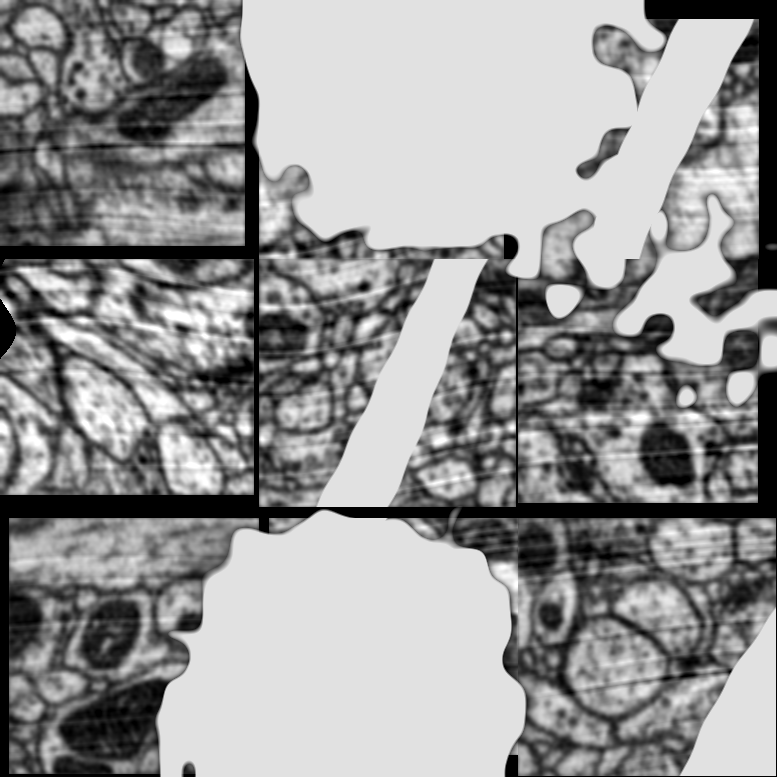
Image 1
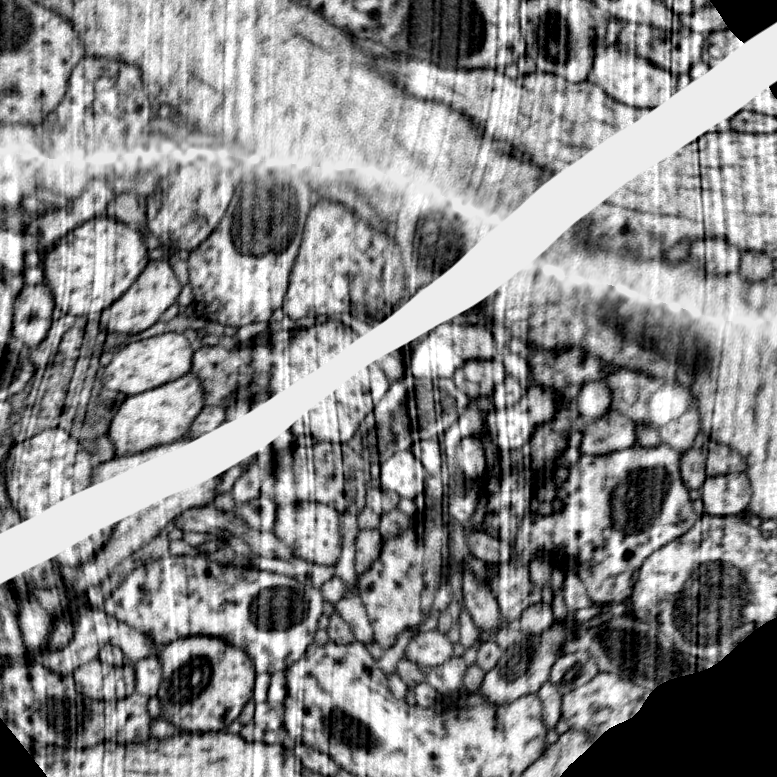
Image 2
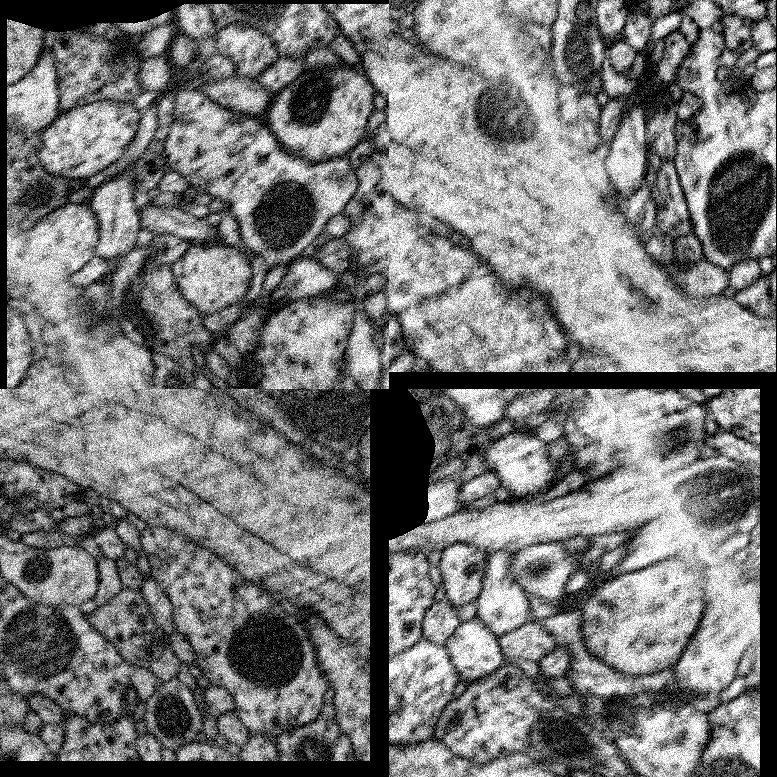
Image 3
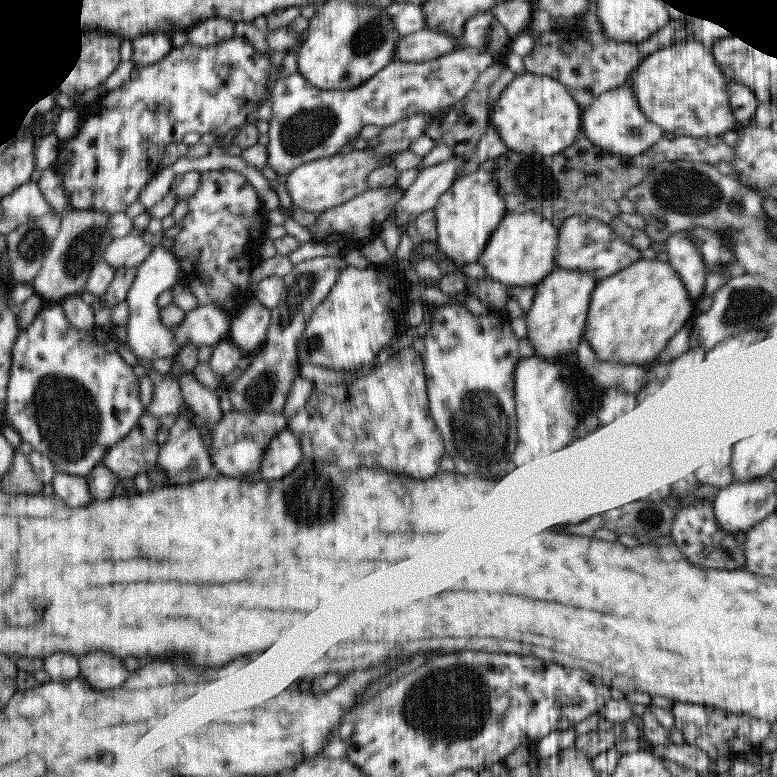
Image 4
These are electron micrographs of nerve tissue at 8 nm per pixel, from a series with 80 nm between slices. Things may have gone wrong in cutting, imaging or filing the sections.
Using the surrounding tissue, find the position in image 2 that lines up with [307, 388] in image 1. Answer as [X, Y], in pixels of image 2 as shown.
[315, 556]

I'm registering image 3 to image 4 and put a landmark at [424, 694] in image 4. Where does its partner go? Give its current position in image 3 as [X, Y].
[287, 651]

